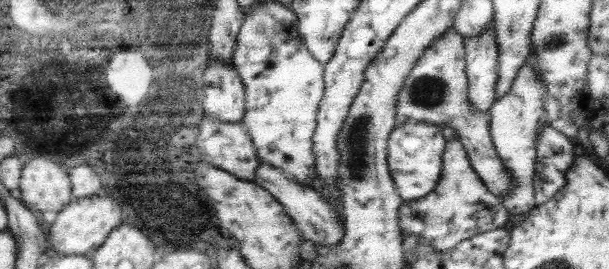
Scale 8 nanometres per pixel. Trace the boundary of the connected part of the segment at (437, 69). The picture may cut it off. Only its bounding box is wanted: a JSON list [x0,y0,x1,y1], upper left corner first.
[395,27,513,198]

